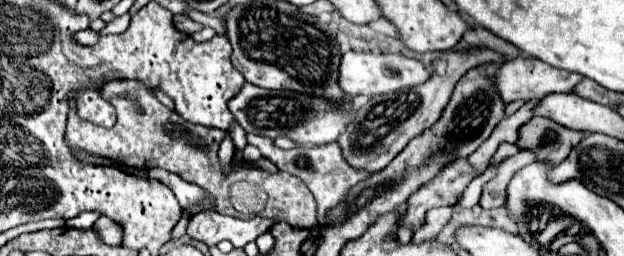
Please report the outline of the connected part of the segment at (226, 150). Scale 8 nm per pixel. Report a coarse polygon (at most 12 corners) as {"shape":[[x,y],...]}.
{"shape":[[229,135],[221,141],[219,161],[225,173],[229,173],[229,163],[235,155],[235,145]]}

